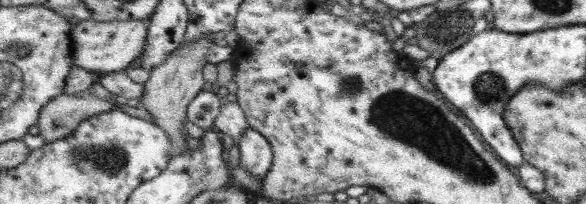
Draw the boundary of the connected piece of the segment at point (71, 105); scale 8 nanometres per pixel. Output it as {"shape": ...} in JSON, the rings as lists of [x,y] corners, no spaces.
{"shape":[[[66,94],[53,97],[39,112],[38,126],[45,142],[63,139],[77,129],[79,122],[101,112],[110,112],[123,100],[99,99],[92,94],[81,98]]]}

